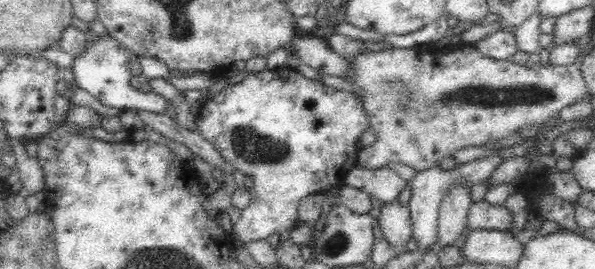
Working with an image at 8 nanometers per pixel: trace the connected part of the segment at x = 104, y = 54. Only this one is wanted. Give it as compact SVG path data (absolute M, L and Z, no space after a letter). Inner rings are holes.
M110 34L96 37L95 40L89 41L83 52L79 56L75 56L72 62L72 73L74 78L74 86L86 90L101 105L119 110L126 108L134 108L137 111L145 110L152 113L165 113L167 108L167 100L159 94L149 92L143 94L139 90L135 90L130 80L131 62L135 61L138 56L129 50L123 43L113 38Z

